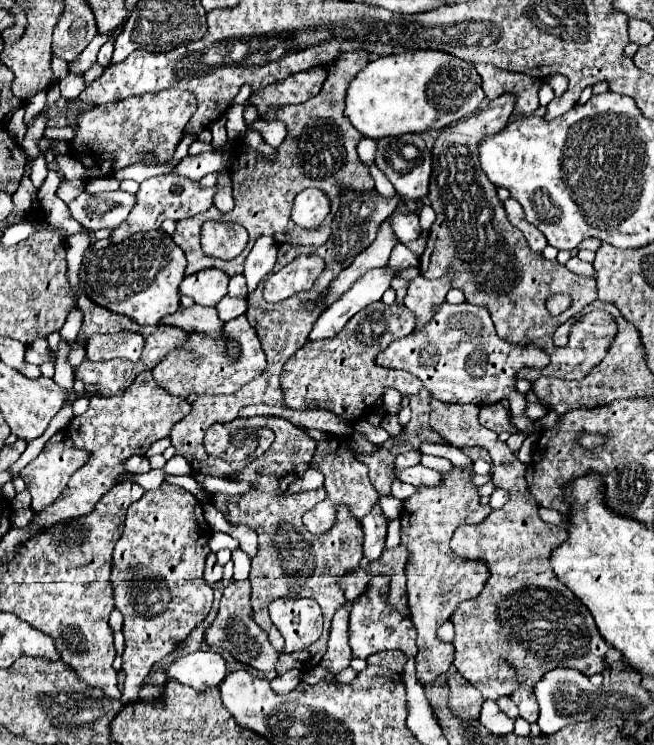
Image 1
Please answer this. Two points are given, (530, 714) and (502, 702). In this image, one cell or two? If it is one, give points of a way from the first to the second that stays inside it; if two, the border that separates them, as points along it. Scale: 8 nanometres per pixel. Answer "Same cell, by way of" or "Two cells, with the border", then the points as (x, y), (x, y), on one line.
Two cells, with the border (509, 696), (511, 698), (511, 701), (513, 701), (513, 703), (517, 705), (520, 717)

